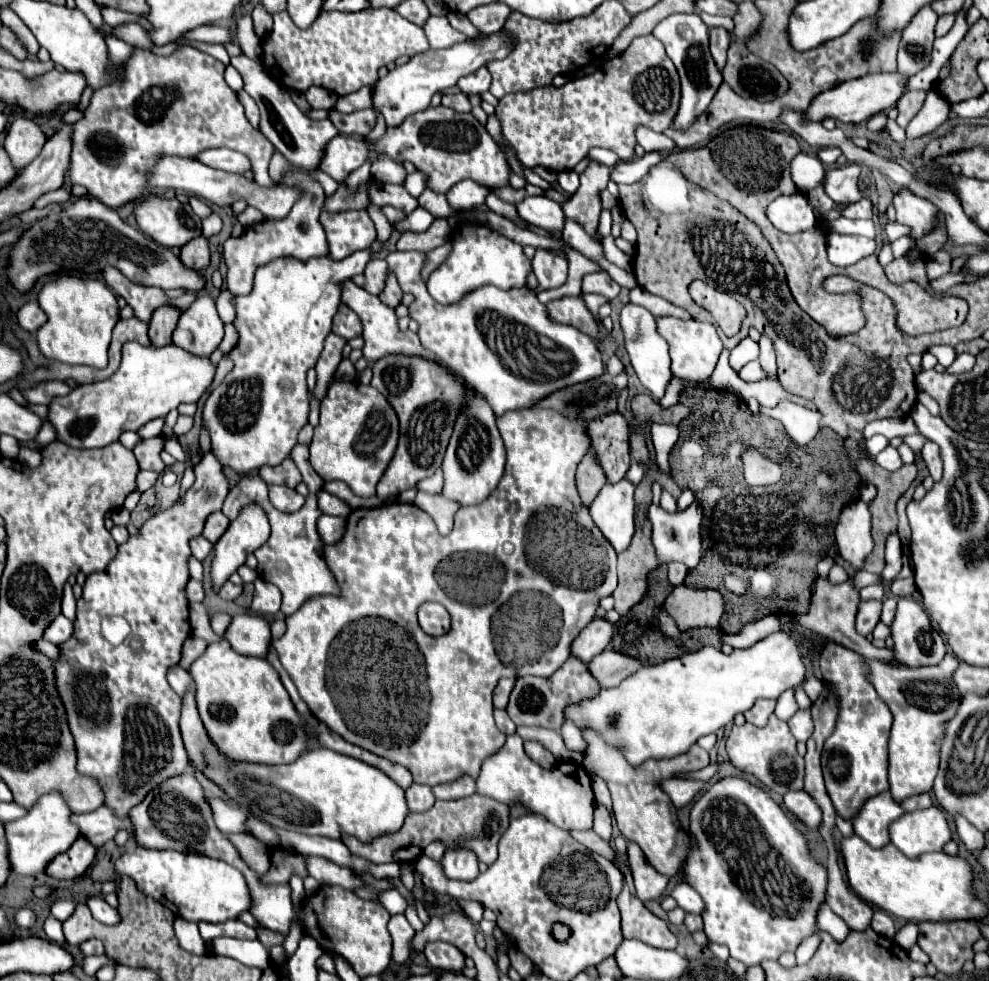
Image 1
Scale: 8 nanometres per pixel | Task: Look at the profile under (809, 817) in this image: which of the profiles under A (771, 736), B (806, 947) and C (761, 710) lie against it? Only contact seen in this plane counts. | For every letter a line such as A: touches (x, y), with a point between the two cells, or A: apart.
A: touches (792, 790)
B: apart
C: apart

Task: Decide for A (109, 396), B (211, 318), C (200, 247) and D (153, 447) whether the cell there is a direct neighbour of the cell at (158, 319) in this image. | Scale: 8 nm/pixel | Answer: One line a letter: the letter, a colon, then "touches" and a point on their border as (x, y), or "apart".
A: touches (160, 347)
B: touches (174, 328)
C: apart
D: apart

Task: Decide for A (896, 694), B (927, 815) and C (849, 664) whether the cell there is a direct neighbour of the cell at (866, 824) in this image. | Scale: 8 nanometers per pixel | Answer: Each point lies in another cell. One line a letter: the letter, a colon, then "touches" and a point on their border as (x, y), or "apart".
A: touches (893, 797)
B: touches (890, 826)
C: touches (865, 801)

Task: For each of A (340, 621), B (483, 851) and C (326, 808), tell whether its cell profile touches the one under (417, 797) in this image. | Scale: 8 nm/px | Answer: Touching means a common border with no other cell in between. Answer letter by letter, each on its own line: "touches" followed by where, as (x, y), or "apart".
A: touches (422, 784)
B: touches (431, 807)
C: touches (406, 801)

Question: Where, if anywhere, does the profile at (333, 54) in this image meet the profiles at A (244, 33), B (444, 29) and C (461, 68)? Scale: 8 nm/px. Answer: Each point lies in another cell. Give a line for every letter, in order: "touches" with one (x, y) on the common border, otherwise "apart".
A: touches (261, 50)
B: touches (426, 37)
C: touches (420, 52)

